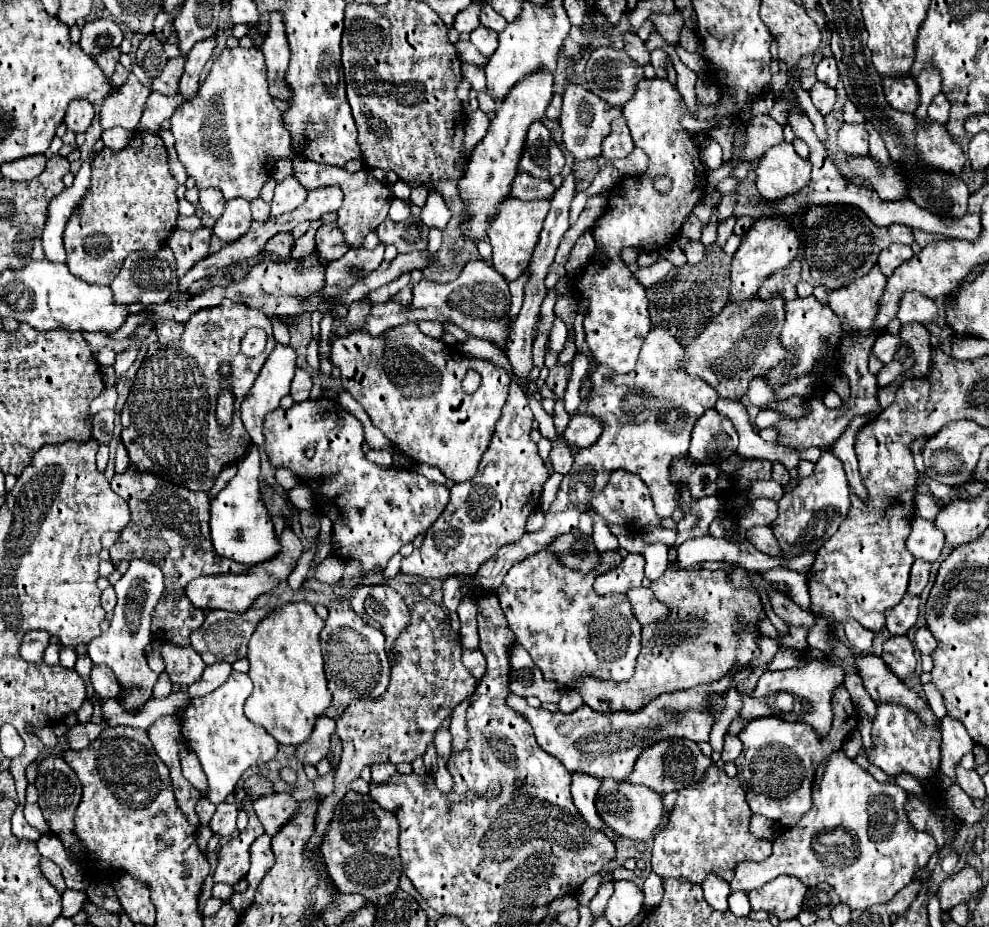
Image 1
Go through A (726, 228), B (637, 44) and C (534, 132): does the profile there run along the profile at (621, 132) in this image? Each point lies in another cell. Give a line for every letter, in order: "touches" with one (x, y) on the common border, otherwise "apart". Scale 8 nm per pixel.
A: apart
B: apart
C: apart

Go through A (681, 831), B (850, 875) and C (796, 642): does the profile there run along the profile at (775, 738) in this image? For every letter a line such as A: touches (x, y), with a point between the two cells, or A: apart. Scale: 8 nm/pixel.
A: touches (744, 795)
B: touches (811, 791)
C: apart

